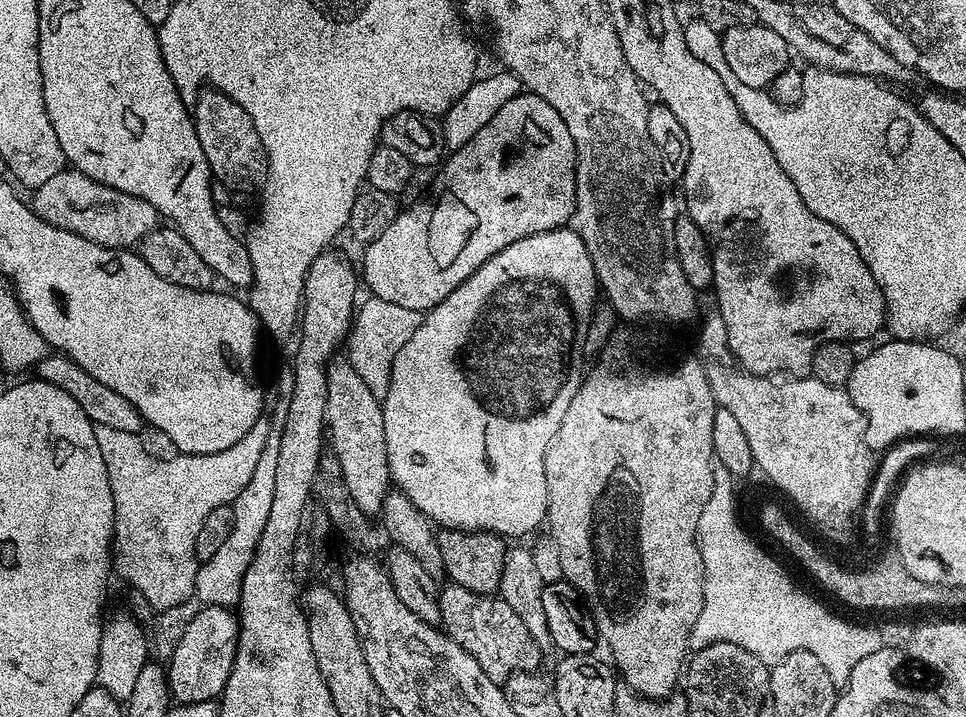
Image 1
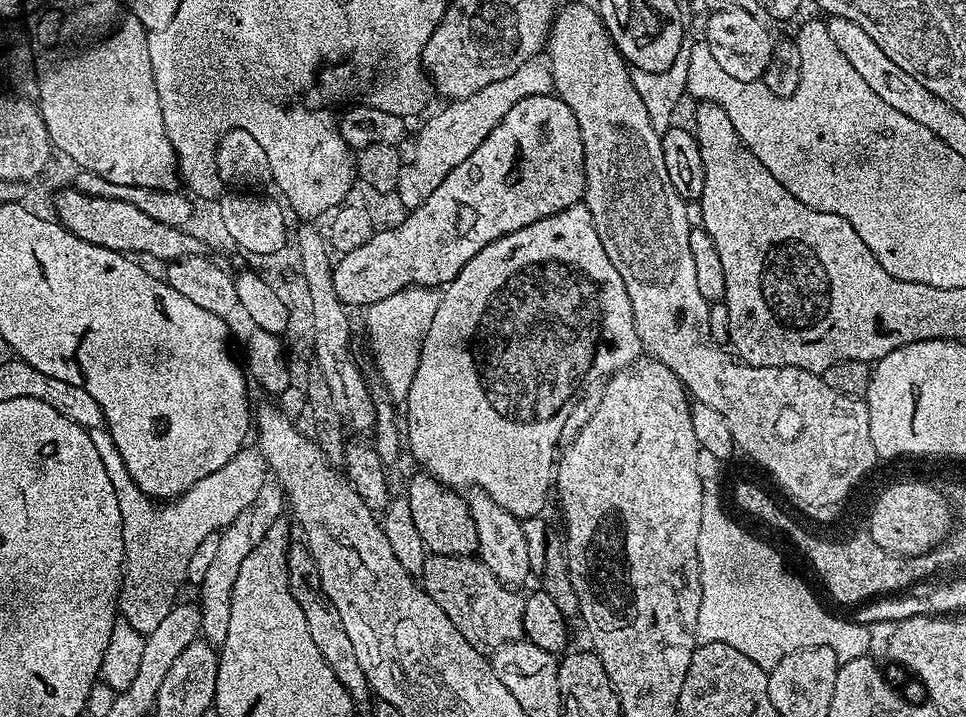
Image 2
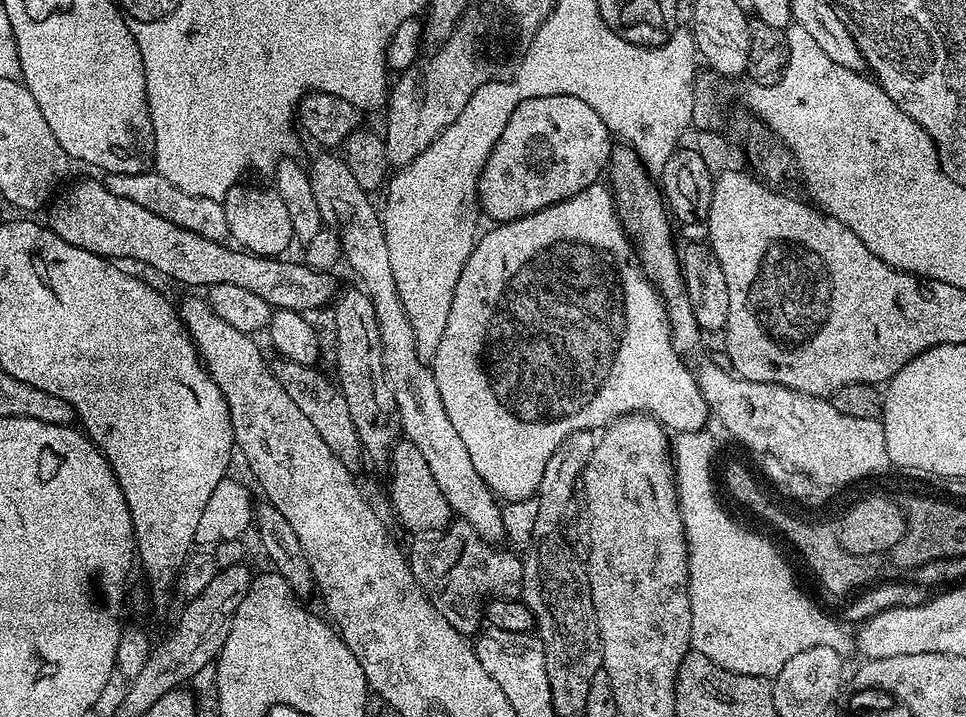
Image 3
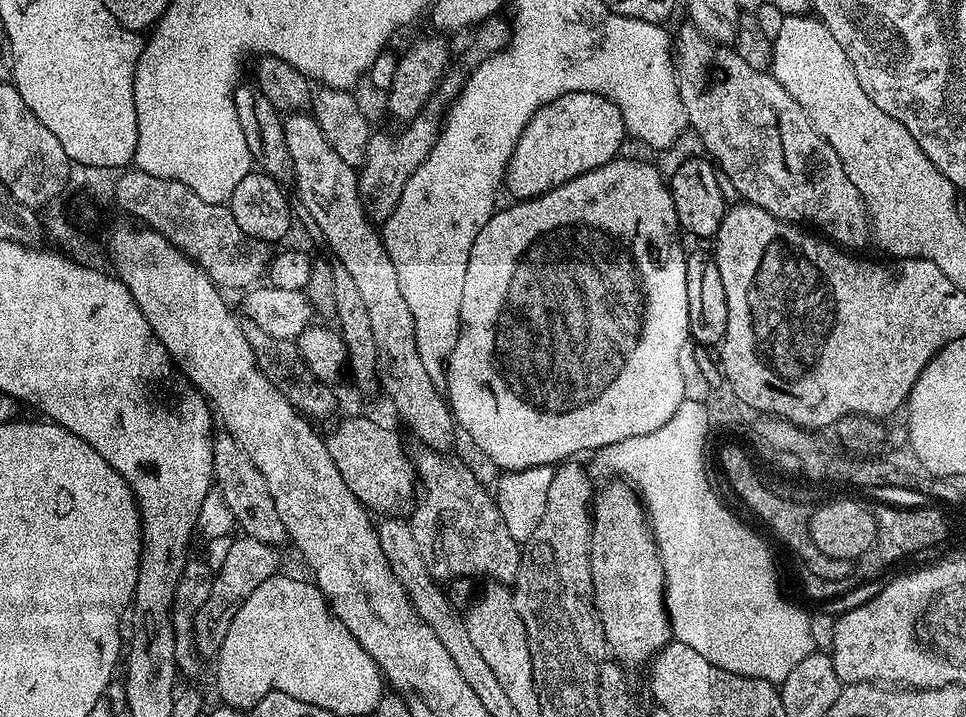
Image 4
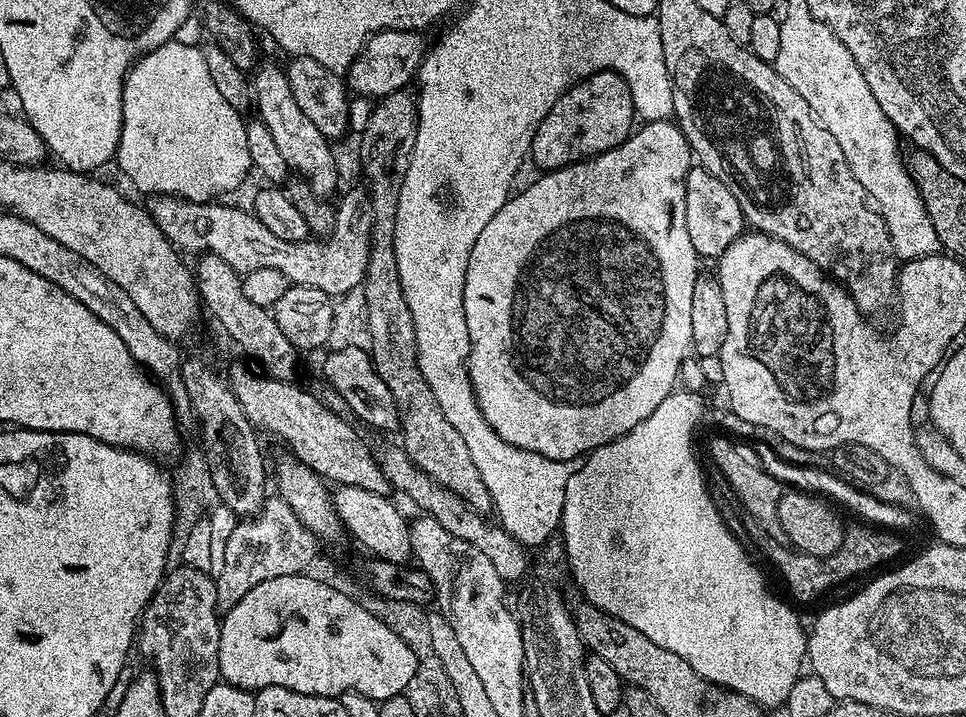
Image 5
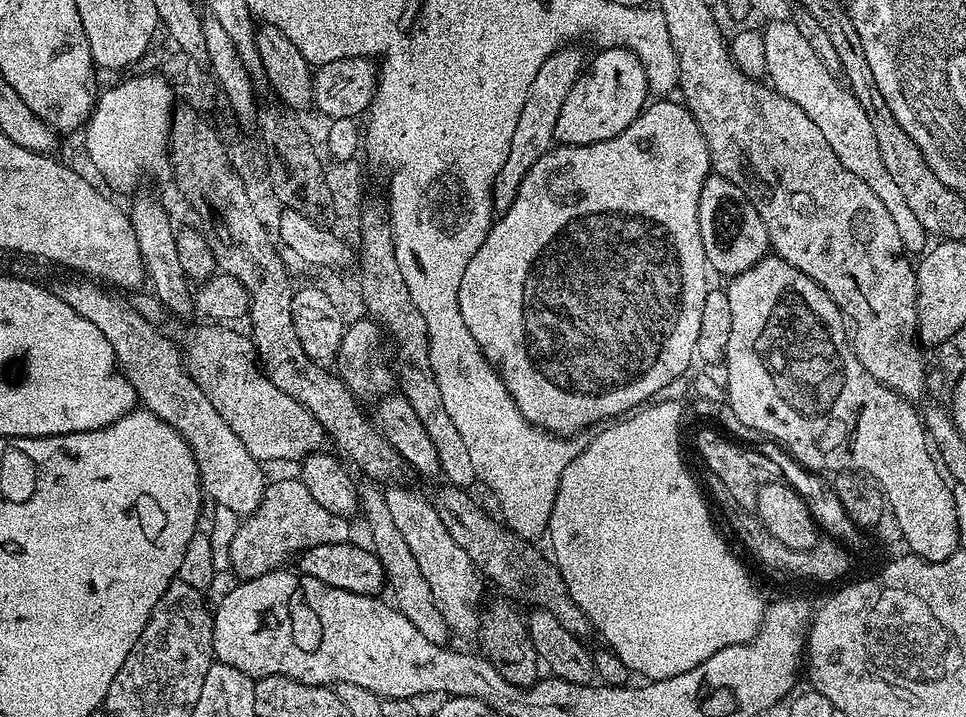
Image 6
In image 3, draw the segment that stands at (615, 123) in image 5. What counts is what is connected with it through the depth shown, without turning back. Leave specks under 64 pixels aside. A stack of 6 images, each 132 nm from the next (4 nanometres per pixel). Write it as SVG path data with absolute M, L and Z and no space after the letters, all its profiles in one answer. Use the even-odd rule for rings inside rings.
M543 96L542 98L526 98L510 114L510 122L502 130L502 138L494 146L490 158L480 175L476 187L478 208L492 219L492 222L507 222L523 216L534 214L546 206L554 206L566 198L593 187L596 180L605 175L608 159L612 157L614 137L609 132L606 122L582 102L582 98L569 96Z

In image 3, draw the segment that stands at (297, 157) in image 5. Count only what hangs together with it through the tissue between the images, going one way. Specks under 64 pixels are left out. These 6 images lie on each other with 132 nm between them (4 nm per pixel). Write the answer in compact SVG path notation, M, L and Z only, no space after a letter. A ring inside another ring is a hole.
M328 150L319 154L321 156L314 157L310 167L310 186L314 190L314 199L318 201L318 210L325 225L338 230L343 263L352 267L353 274L360 279L359 287L374 302L374 314L382 334L384 369L388 372L388 381L394 390L403 439L414 442L414 446L418 446L418 451L425 456L430 474L434 474L434 482L438 482L438 490L442 490L453 513L474 526L483 540L500 542L506 536L501 501L486 486L482 474L474 470L474 462L470 462L470 450L466 450L466 442L462 442L460 432L454 430L450 414L446 414L446 406L442 406L442 394L438 394L438 382L432 369L418 358L414 328L410 326L402 306L401 293L394 282L381 213L377 205L376 208L372 205L373 197L364 192L362 186L358 186L345 160Z

